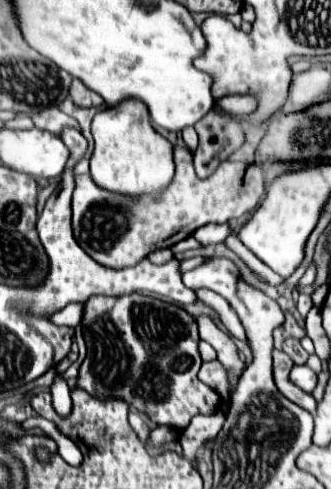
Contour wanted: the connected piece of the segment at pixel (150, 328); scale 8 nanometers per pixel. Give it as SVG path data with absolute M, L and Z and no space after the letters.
M130 293L122 297L90 297L84 305L82 333L88 347L88 355L80 367L78 389L98 399L122 399L146 413L156 425L170 425L176 431L184 431L194 415L212 415L220 405L220 395L208 385L200 383L198 369L202 365L198 353L198 329L192 315L182 307L164 303L160 299Z

